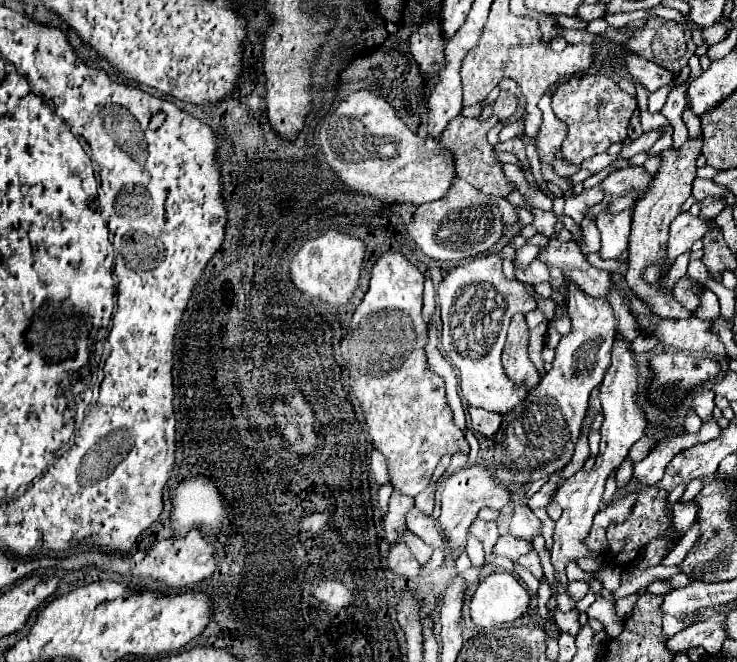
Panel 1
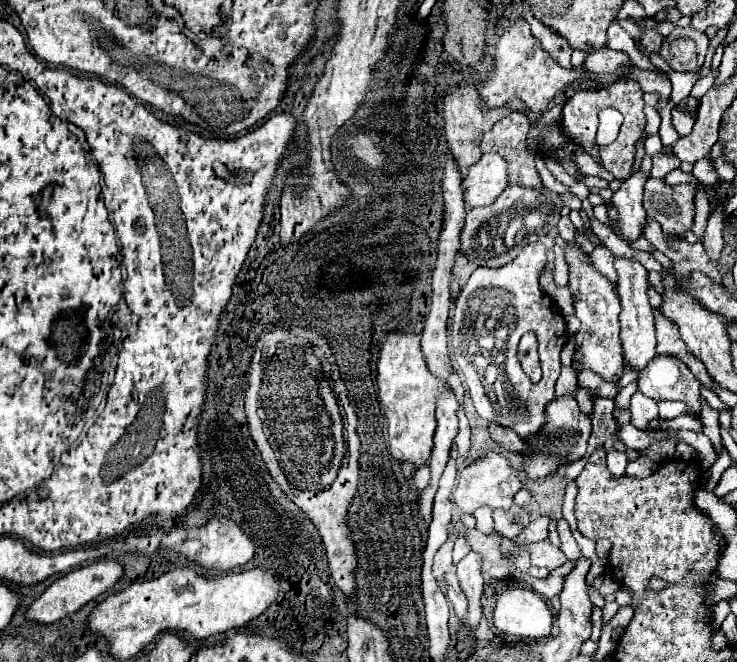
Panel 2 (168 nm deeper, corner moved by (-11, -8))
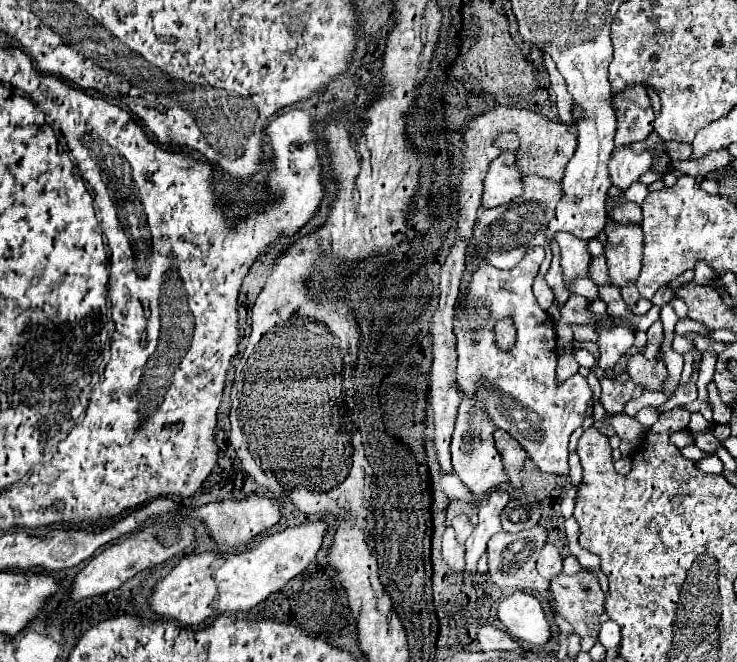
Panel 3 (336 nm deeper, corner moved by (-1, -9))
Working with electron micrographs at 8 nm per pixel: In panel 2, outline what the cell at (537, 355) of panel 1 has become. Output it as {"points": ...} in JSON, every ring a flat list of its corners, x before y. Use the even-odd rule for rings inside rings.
{"points":[[537,242,527,244,519,256,505,266,477,268,455,300,449,330,453,358,463,374,477,414,487,422,513,428,525,438,543,426,545,406,555,398,559,354,569,336,555,302,539,286,539,270,545,262,545,246],[529,330,533,330,538,339,542,378,537,384,527,378,517,358,517,344]]}

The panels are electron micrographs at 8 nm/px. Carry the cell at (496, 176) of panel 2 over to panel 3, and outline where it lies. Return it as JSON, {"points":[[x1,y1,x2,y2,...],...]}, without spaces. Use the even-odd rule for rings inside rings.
{"points":[[503,153,491,163,491,169,483,183,483,207,507,205,509,201,521,197,523,175,519,173,515,153]]}

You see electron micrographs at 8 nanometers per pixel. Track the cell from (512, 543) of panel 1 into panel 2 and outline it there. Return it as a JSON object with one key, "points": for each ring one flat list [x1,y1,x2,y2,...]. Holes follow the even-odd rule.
{"points":[[549,540,533,542,527,548,529,548,529,556,531,556,531,564,533,566,543,566,547,570,555,570,557,566,561,566,561,564,567,562,565,554,559,548,551,546]]}

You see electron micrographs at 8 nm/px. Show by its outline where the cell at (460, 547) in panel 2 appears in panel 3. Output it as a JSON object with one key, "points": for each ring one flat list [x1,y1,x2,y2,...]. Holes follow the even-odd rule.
{"points":[[457,515,453,521,451,521,451,527,455,529,455,533,457,533,457,539,459,541,467,541,467,537,473,533,473,529,475,529,475,525,471,523,471,519,467,517,467,515]]}

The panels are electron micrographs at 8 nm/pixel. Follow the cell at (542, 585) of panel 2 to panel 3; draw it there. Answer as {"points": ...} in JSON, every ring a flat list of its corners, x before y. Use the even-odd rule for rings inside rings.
{"points":[[579,573,579,575,561,575,555,577,551,581,551,595,557,601,557,609,559,613,573,625,575,633,581,637,597,637,601,623,599,617,603,613,603,601,605,601,605,593,601,591,597,577,593,573]]}

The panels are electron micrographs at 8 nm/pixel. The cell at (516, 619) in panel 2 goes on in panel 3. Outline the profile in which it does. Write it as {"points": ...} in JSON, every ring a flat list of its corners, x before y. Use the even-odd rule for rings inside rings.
{"points":[[513,593,499,605,497,615,515,639,531,645,545,645,551,637,551,625,545,619,543,607,531,593]]}

